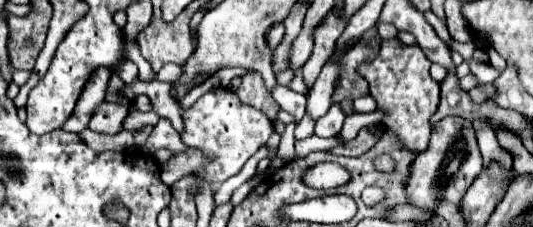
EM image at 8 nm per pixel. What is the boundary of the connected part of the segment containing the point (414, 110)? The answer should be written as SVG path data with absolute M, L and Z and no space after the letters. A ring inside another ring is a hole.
M381 40L379 54L371 62L359 64L359 74L369 82L369 92L377 100L377 108L389 114L381 120L383 128L393 130L403 146L413 152L427 148L431 134L429 118L439 104L439 84L429 76L429 66L431 62L417 44L407 46L399 40Z

